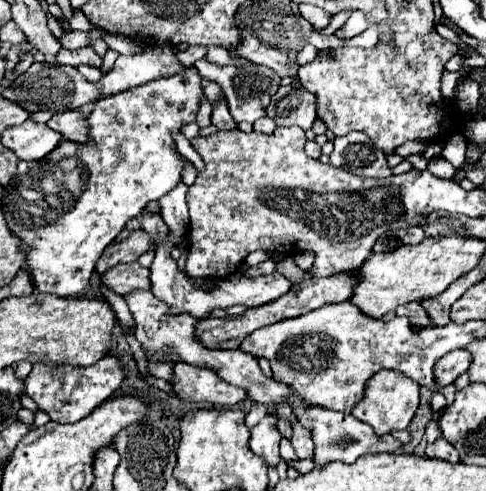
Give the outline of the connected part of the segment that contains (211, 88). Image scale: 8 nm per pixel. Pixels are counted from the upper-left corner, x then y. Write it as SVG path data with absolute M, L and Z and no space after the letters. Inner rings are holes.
M202 80L202 90L204 90L204 94L206 94L206 98L210 100L210 104L214 104L214 100L218 100L218 96L222 94L222 90L218 88L218 84L214 84L214 82L210 82L210 80Z

